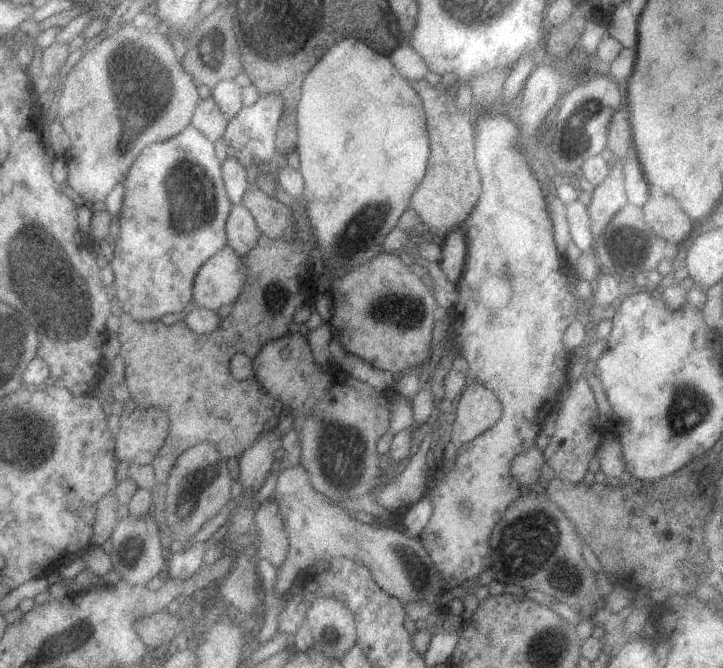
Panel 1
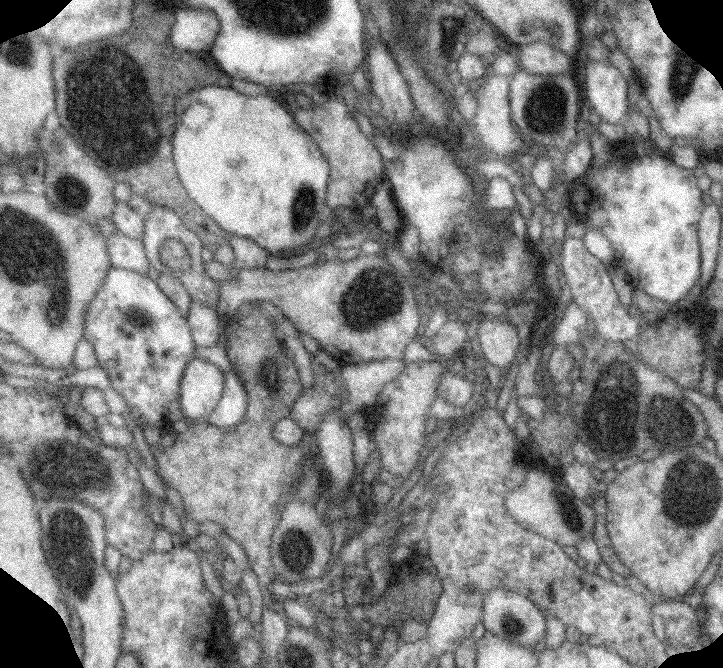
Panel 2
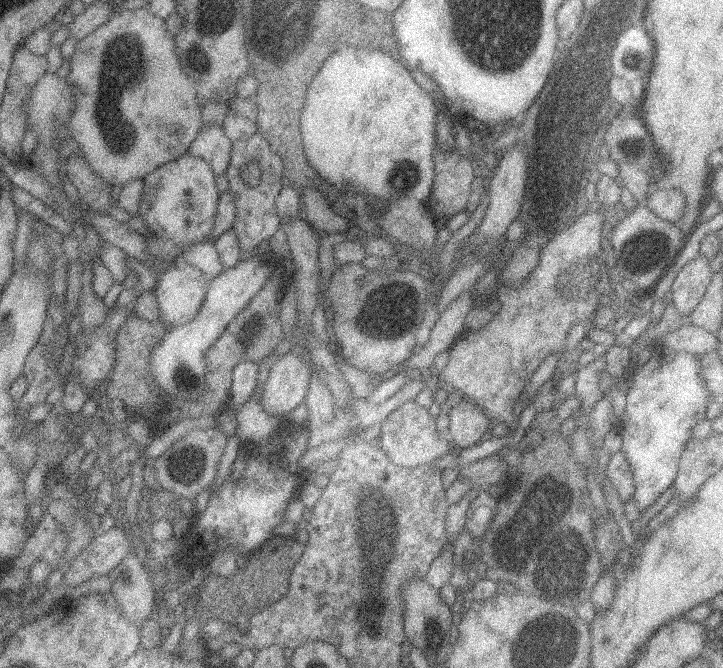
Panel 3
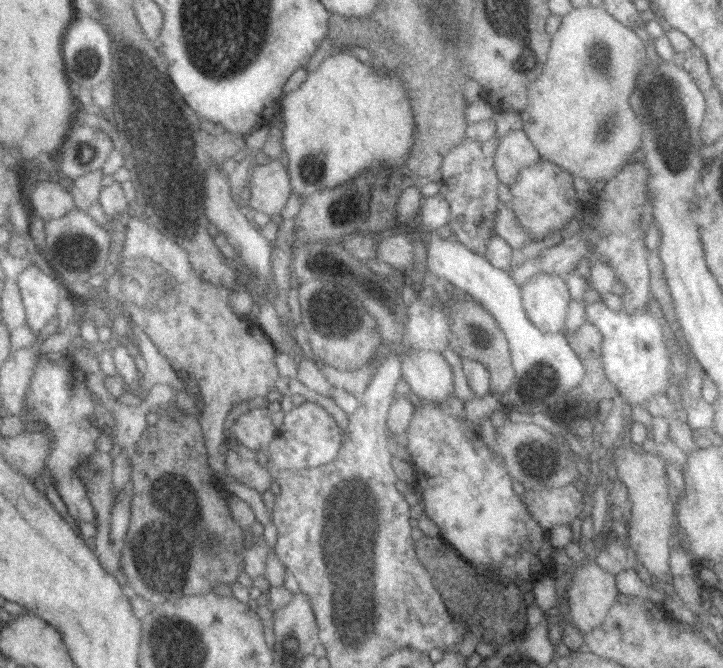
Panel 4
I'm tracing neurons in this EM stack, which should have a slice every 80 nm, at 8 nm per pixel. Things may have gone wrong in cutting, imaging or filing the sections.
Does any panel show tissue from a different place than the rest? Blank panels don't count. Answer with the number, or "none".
none

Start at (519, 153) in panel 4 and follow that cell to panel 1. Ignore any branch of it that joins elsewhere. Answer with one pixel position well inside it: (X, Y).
(209, 118)

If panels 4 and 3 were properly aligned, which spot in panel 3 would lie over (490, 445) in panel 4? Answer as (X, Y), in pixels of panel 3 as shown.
(232, 445)

